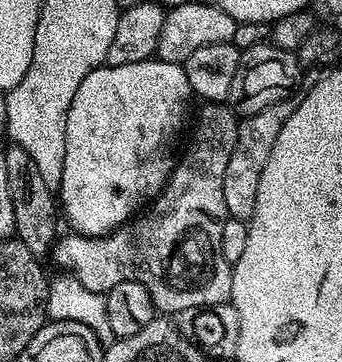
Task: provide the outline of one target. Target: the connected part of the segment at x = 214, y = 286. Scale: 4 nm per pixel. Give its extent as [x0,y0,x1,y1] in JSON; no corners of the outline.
[51,101,239,313]

